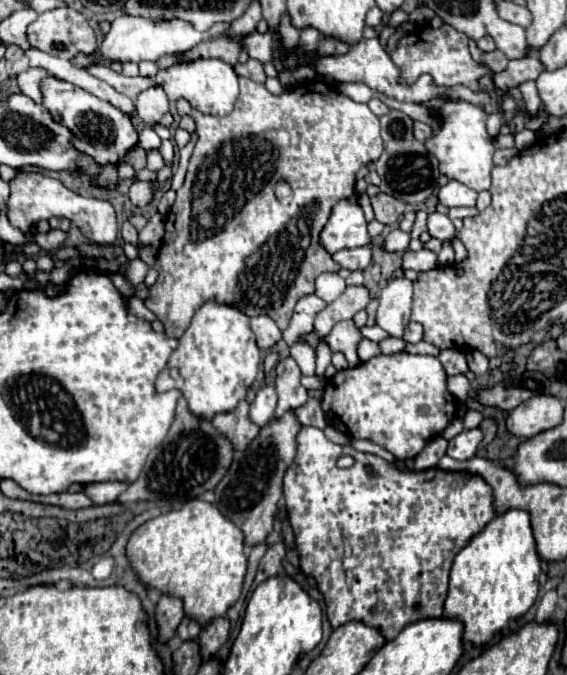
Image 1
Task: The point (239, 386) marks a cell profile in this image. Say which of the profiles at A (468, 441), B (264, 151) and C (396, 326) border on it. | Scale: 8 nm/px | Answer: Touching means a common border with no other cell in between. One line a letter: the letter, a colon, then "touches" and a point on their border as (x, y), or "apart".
A: apart
B: touches (216, 302)
C: apart

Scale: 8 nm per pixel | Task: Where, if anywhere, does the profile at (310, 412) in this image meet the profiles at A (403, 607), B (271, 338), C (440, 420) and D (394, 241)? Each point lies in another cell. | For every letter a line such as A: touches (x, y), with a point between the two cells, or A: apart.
A: touches (313, 426)
B: apart
C: touches (324, 412)
D: apart

